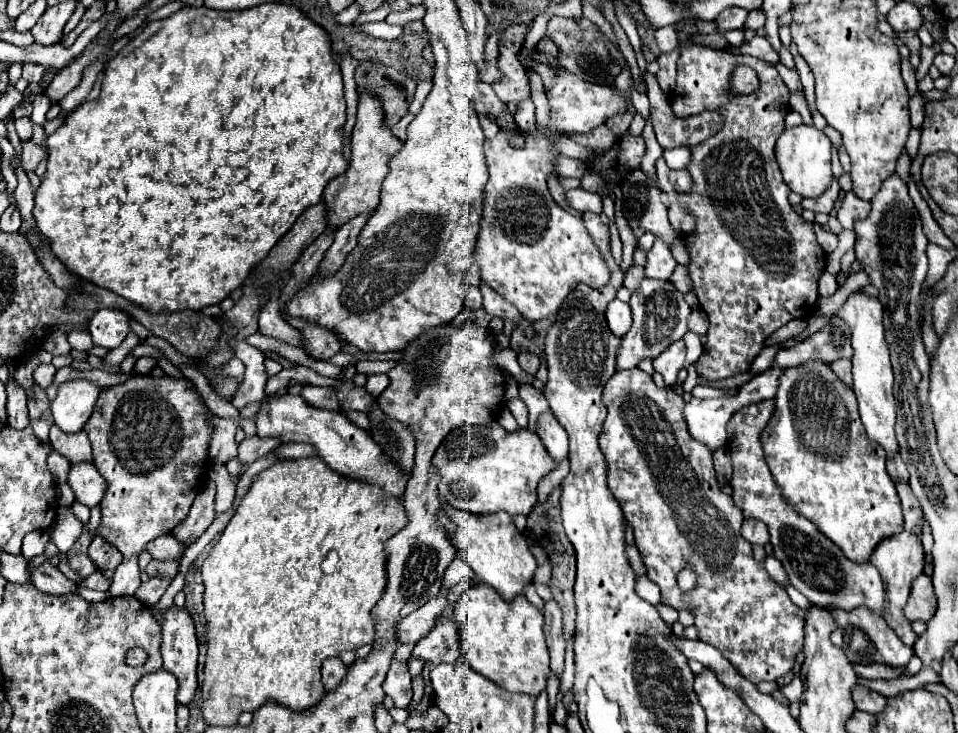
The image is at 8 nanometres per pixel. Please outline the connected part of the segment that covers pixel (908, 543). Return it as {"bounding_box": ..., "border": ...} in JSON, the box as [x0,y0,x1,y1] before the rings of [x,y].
{"bounding_box":[870,483,924,645],"border":[[[898,483],[898,495],[902,499],[902,513],[904,513],[904,531],[888,537],[886,541],[882,541],[876,551],[870,557],[870,563],[876,565],[882,583],[884,583],[884,593],[886,593],[886,609],[884,609],[884,619],[886,623],[894,629],[894,633],[898,633],[898,637],[902,637],[904,645],[914,645],[914,641],[918,639],[918,635],[912,631],[912,623],[904,617],[902,609],[908,601],[910,595],[910,587],[914,577],[918,577],[924,569],[924,549],[920,543],[920,533],[922,533],[922,509],[918,499],[914,497],[914,493],[910,491],[910,487],[906,487],[904,483]]]}

